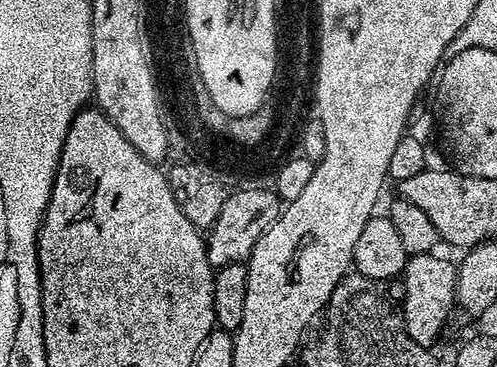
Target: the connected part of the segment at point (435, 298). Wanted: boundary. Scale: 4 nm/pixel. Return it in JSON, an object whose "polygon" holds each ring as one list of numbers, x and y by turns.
{"polygon":[[440,253,427,255,410,255,404,267,402,282,404,282,404,303,402,314,406,333,418,341,418,345,426,348,433,346,432,342,444,331,452,310,457,310,456,301,456,268,455,262,443,259]]}

